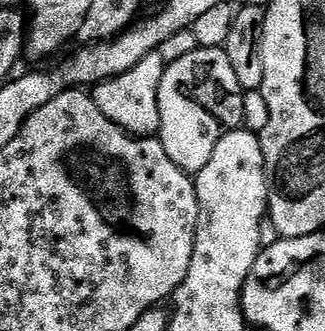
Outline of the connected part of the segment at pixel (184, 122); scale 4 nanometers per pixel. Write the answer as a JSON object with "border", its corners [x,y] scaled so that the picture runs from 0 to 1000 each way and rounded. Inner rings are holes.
{"border":[[[637,139],[578,157],[578,169],[554,169],[554,181],[514,196],[505,230],[492,242],[492,375],[483,414],[505,435],[505,459],[569,526],[603,532],[652,483],[652,459],[683,408],[717,393],[745,369],[745,302],[751,275],[738,242],[726,242],[726,218],[714,218],[714,193],[702,181],[692,148]]]}

